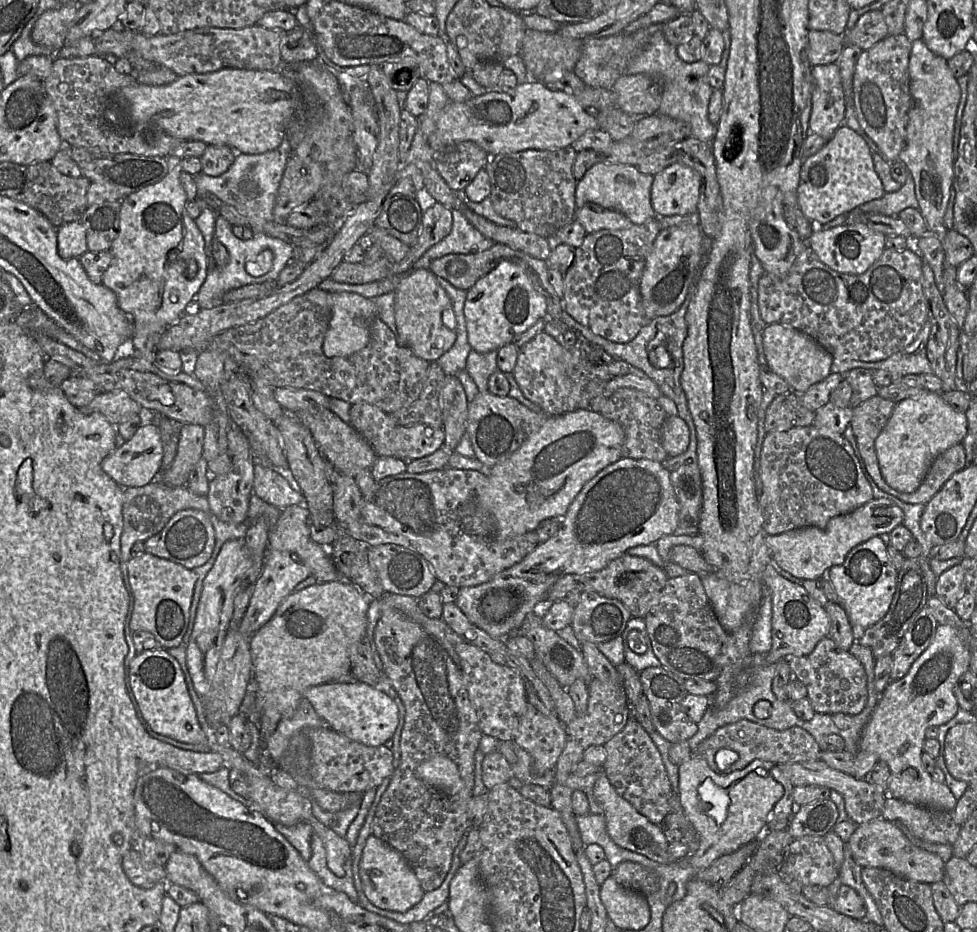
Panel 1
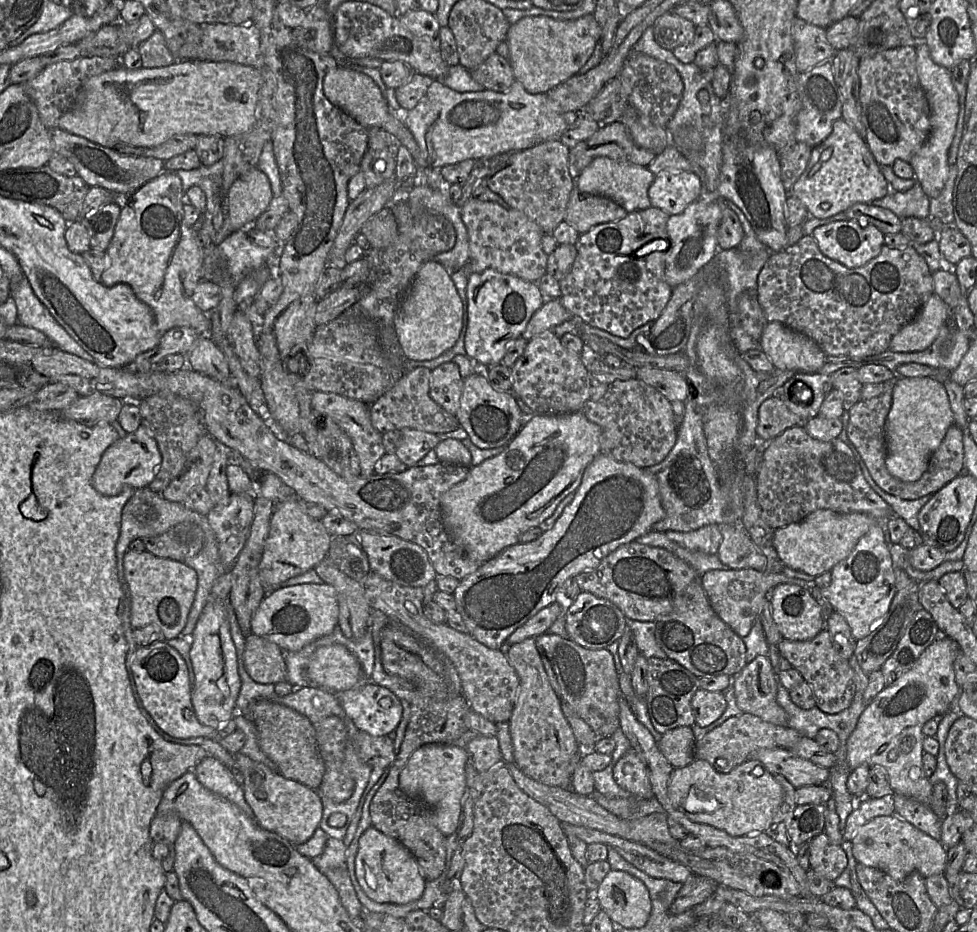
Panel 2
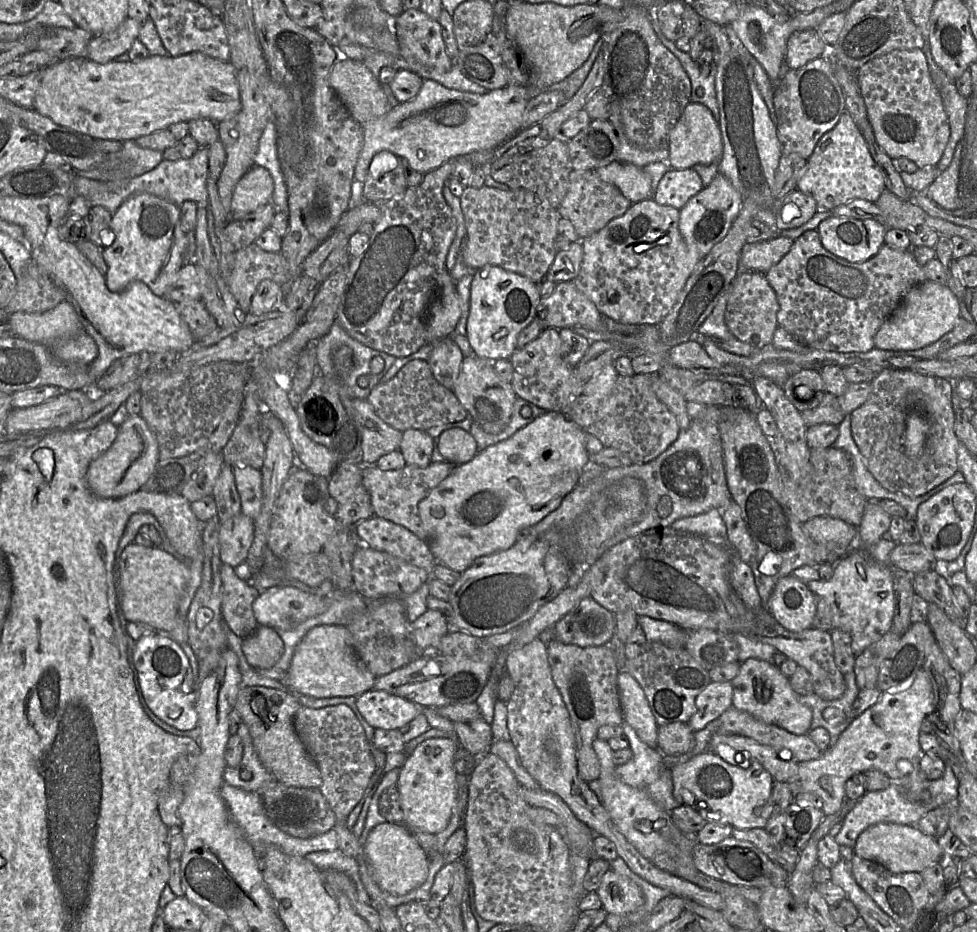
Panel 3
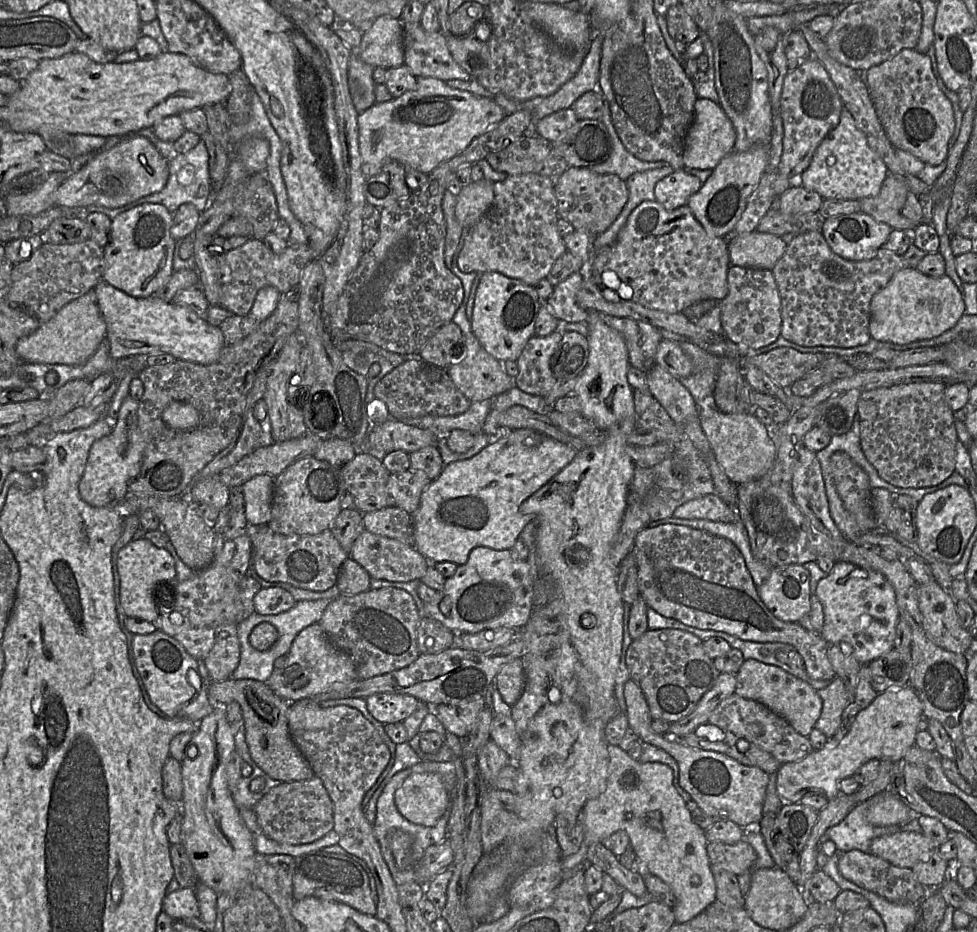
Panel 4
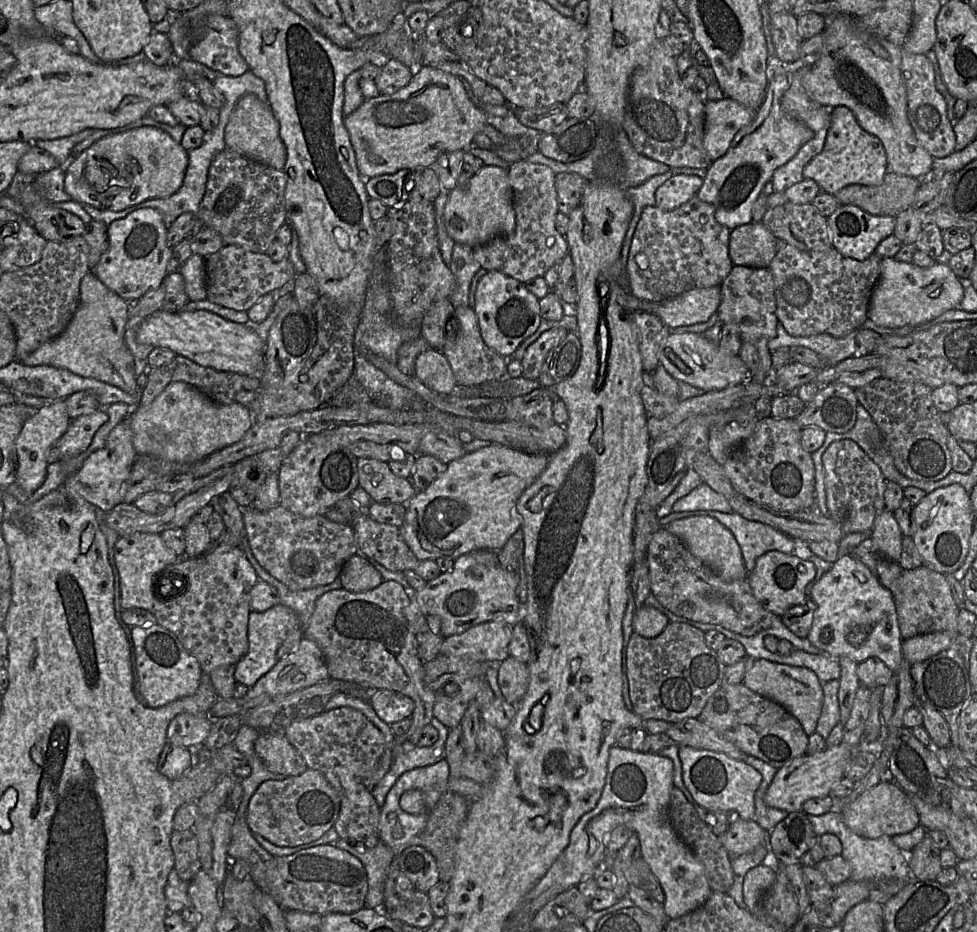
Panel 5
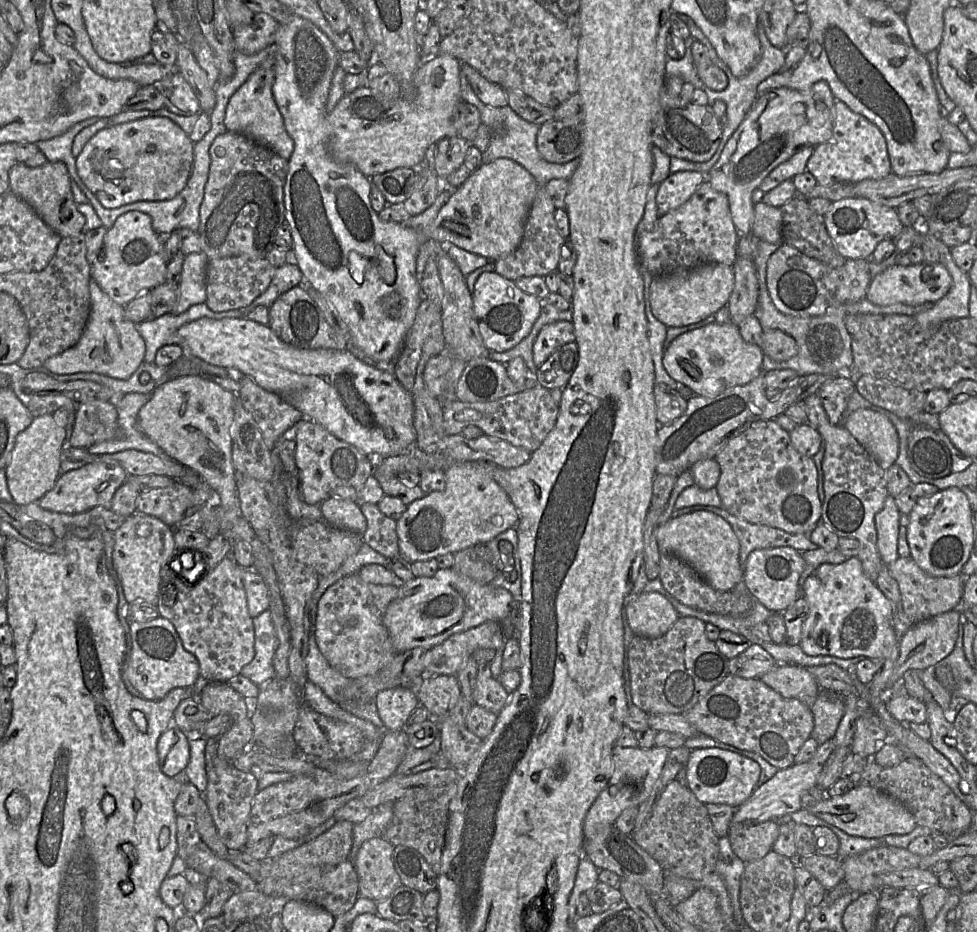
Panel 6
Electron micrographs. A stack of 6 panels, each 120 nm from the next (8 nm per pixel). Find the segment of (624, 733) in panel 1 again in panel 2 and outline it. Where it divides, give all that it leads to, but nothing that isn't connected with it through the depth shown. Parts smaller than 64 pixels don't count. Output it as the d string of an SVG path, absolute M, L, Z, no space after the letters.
M631 748L615 764L613 777L616 783L633 796L654 796L649 779L648 767L640 755Z

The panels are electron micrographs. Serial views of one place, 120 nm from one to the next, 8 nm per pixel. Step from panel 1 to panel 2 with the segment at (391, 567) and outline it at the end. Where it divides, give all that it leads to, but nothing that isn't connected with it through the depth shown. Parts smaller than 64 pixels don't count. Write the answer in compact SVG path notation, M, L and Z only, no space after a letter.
M364 530L356 531L363 550L368 556L371 571L379 574L384 579L401 586L424 588L430 581L437 577L427 553L419 545L403 540L396 536L381 535Z

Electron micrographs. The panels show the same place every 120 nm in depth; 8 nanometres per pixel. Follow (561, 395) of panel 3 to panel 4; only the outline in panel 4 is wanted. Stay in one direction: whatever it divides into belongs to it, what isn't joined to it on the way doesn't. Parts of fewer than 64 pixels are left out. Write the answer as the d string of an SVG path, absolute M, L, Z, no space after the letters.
M557 329L544 337L534 335L527 341L516 360L518 374L514 378L515 387L540 397L545 397L552 390L557 379L550 368L550 358L562 336L563 331Z

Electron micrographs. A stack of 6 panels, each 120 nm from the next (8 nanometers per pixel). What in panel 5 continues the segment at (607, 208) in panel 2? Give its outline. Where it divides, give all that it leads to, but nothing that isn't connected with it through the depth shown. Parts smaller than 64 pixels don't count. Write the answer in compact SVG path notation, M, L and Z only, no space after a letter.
M559 173L555 177L558 209L569 216L580 204L588 180L576 173Z

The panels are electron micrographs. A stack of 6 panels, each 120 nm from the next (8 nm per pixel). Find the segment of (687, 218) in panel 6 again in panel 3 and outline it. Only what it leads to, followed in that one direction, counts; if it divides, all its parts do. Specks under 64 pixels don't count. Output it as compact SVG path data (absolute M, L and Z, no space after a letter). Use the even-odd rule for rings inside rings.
M646 199L632 204L622 216L581 240L583 259L578 275L572 281L604 317L622 324L658 326L669 313L687 279L703 258L696 247L689 246L684 240L679 230L679 216L680 210ZM665 237L668 237L668 242L662 243ZM641 243L658 245L635 252L635 246Z

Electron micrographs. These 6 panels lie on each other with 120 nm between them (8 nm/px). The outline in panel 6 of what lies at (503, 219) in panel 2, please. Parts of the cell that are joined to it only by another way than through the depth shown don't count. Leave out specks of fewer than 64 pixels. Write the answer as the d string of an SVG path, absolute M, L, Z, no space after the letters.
M540 185L527 216L519 246L509 255L493 262L494 272L515 281L522 277L545 277L548 273L557 270L567 238L564 238L558 231L554 219L555 210L556 208L545 190L545 185Z

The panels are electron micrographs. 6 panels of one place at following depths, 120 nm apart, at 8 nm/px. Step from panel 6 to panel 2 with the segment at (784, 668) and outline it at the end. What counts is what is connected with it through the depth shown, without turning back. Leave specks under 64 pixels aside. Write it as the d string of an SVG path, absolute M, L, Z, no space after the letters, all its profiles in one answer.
M757 656L732 678L736 704L743 713L787 727L787 714L776 700L778 674L767 656Z

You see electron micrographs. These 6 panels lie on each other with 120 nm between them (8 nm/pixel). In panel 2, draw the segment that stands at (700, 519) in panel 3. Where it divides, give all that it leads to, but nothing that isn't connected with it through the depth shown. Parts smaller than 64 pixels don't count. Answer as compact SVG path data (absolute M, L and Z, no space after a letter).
M709 524L689 532L668 530L665 536L689 551L717 554L722 542L722 534L717 524Z

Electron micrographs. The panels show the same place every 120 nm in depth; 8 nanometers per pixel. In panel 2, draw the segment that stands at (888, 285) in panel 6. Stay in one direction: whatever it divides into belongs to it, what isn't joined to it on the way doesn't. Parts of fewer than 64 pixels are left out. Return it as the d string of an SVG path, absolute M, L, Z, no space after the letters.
M931 294L915 318L892 338L889 350L920 352L927 349L950 319L950 307L938 295Z

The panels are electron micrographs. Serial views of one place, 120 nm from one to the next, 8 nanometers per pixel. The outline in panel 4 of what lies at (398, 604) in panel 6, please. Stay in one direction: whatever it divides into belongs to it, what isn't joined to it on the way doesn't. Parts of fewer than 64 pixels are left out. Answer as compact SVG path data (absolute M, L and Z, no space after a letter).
M486 547L474 548L468 557L465 564L458 566L454 575L445 580L444 588L441 591L437 591L436 596L427 603L424 603L423 615L441 622L444 626L455 633L470 633L476 634L487 629L496 629L499 627L511 627L515 629L523 628L530 618L531 613L534 610L533 606L533 578L531 575L530 566L527 561L520 561L515 559L510 550L495 551Z

